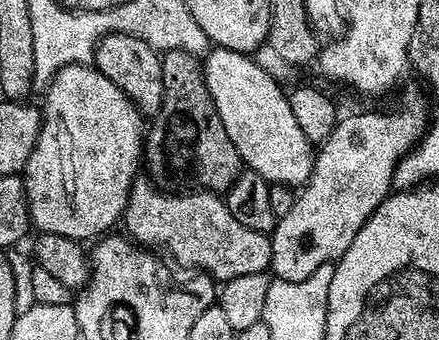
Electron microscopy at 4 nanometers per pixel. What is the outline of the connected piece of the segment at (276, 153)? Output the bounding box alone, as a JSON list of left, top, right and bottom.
[201,48,316,188]

